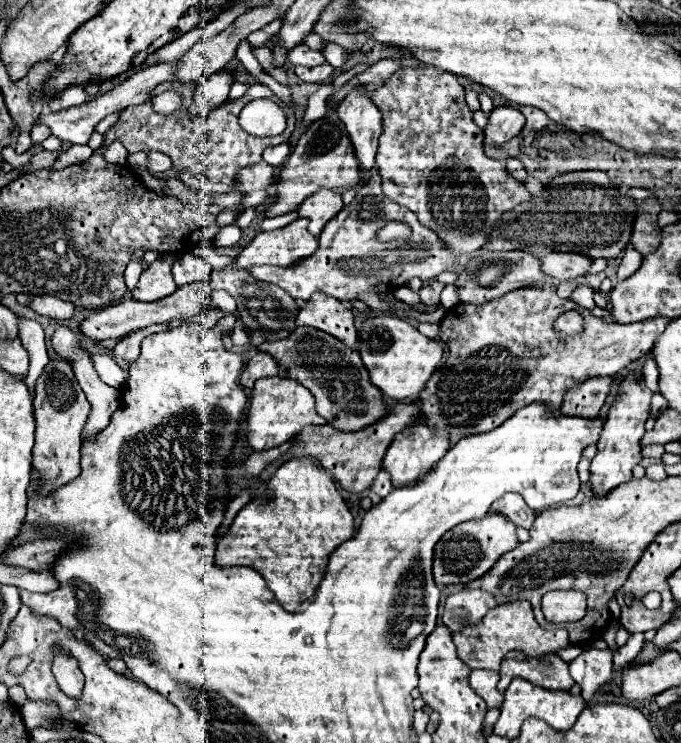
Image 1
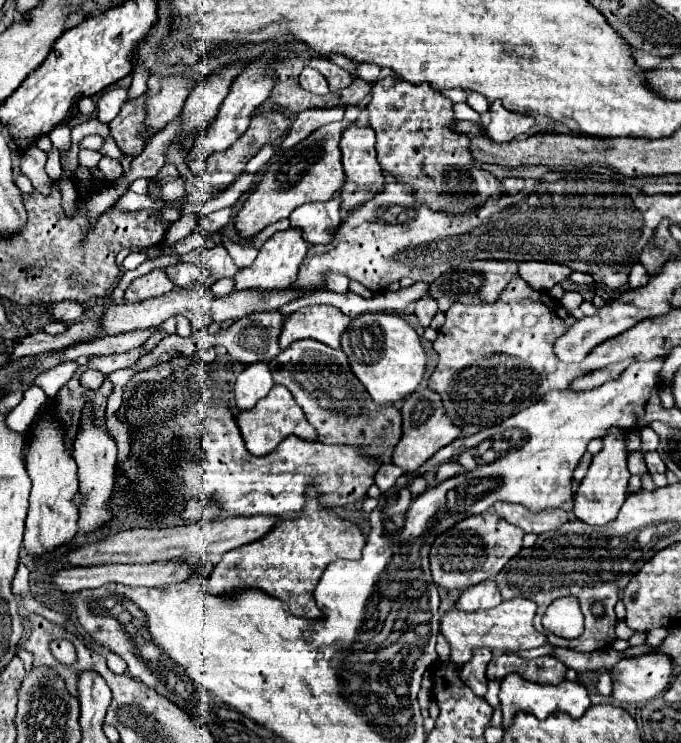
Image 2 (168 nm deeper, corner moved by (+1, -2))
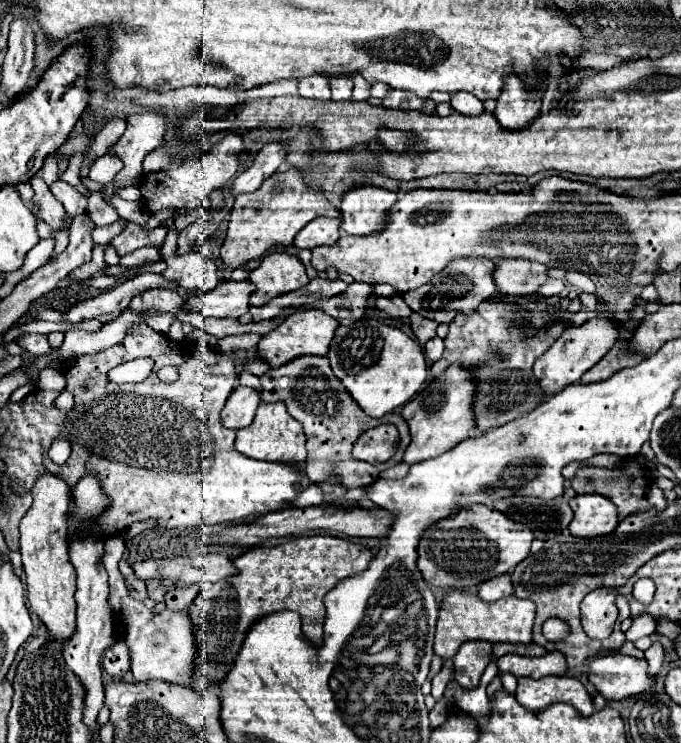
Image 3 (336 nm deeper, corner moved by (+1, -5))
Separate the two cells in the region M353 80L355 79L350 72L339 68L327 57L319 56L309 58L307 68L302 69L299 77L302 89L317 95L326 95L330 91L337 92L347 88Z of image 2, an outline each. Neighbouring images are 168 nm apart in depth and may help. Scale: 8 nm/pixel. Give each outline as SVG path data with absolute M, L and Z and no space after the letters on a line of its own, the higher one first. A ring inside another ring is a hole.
M315 56L309 58L307 68L316 69L316 71L320 72L328 81L329 90L334 92L347 88L355 80L350 72L339 68L332 61L328 60L327 57Z
M302 69L299 83L303 90L317 95L326 95L331 91L329 90L328 81L316 69Z

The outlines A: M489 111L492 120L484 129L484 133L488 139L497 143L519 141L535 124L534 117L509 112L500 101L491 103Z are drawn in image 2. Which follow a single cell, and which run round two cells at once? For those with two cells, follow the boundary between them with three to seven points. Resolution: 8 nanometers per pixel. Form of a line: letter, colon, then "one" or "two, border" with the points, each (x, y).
A: one

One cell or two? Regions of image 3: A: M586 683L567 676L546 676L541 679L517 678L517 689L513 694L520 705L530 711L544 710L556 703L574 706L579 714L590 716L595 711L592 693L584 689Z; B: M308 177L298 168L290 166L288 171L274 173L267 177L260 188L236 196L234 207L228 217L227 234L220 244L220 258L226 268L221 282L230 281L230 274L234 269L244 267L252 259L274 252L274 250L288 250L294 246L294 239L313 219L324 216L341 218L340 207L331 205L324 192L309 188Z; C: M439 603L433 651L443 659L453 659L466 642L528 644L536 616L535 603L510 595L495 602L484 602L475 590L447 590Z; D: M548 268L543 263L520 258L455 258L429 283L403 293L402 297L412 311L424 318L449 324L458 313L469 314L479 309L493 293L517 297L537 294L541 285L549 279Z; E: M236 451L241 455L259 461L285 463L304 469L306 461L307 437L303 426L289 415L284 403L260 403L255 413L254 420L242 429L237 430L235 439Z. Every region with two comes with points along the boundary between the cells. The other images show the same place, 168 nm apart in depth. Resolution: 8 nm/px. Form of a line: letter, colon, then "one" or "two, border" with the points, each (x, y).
A: one
B: one
C: one
D: two, border (495, 260), (491, 276), (496, 292)
E: one

